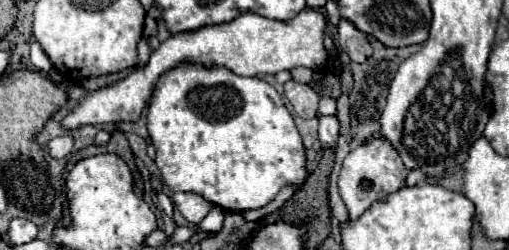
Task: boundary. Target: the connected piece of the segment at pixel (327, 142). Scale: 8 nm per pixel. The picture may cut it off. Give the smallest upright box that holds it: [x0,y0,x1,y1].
[319,117,339,149]

